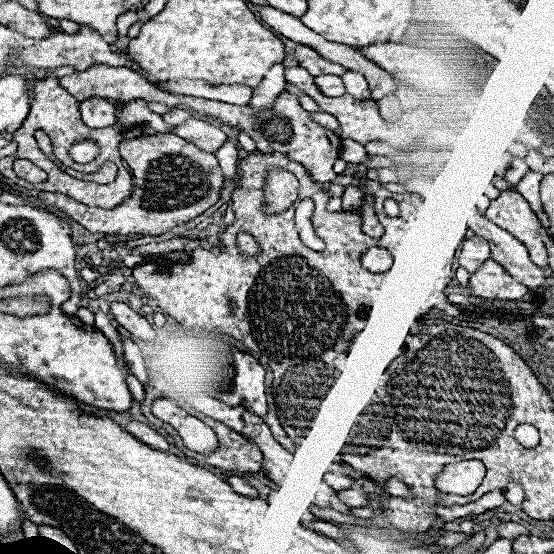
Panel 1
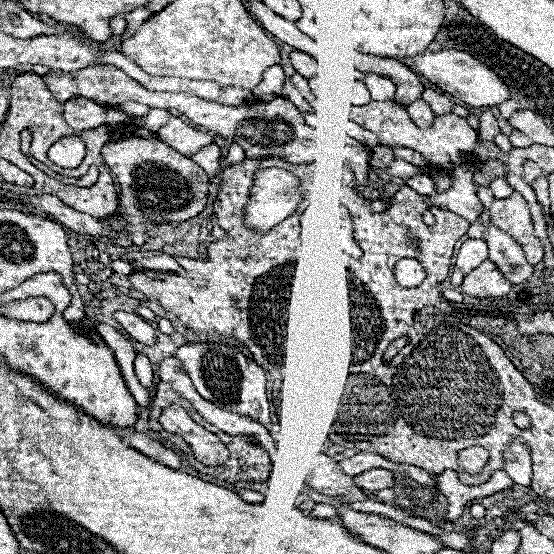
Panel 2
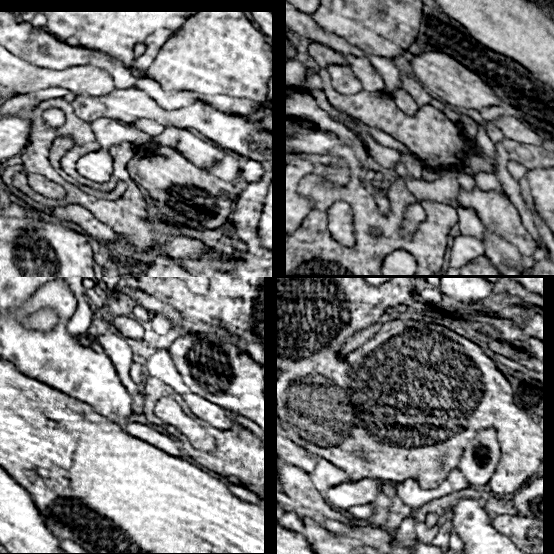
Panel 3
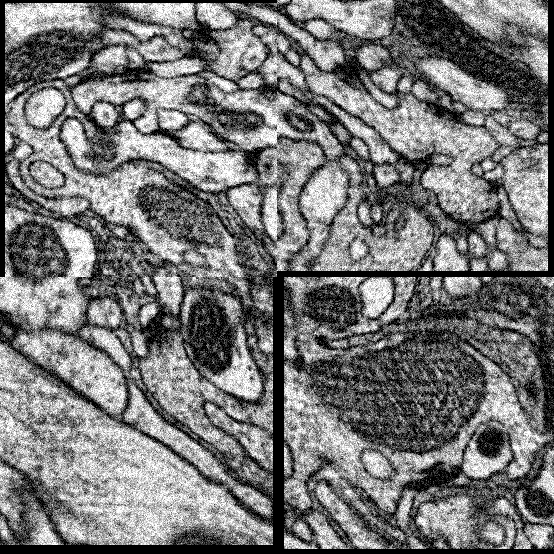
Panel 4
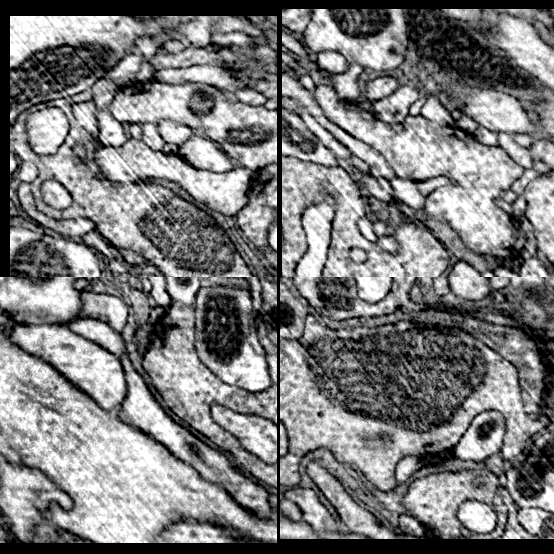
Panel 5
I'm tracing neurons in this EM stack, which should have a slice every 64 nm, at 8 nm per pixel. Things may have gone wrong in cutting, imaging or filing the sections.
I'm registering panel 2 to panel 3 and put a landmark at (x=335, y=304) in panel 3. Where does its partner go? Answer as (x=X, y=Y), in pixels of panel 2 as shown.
(x=372, y=312)

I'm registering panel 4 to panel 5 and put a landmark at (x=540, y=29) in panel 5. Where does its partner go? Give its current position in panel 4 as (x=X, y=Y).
(x=535, y=28)

